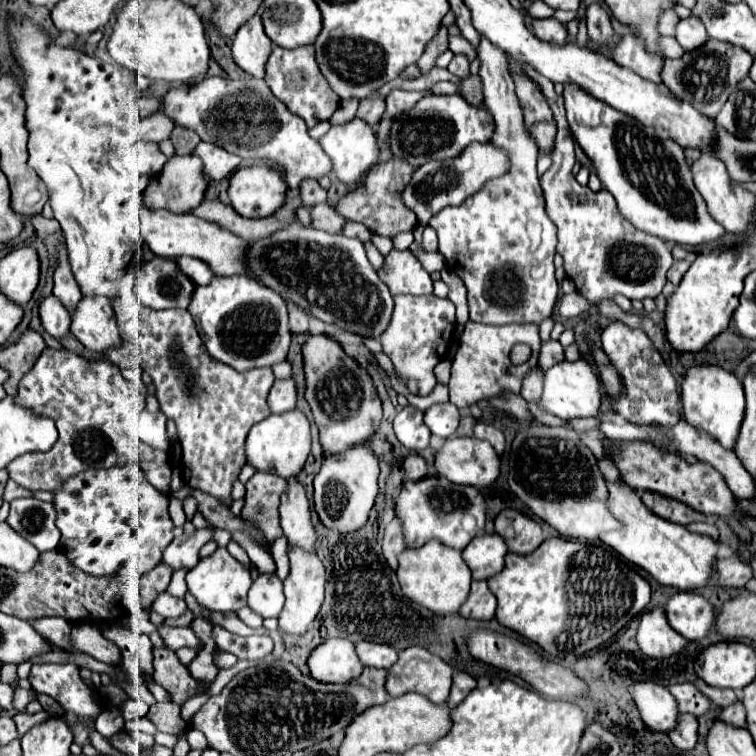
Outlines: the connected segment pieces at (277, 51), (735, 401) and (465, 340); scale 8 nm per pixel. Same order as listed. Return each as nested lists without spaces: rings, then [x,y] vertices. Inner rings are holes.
[[[305,45],[297,49],[273,47],[265,63],[265,81],[273,91],[273,95],[279,101],[283,101],[291,113],[305,119],[307,127],[313,127],[319,121],[331,119],[331,115],[337,111],[341,101],[337,99],[329,83],[325,83],[325,75],[321,75],[321,69],[317,67],[317,59],[313,59],[313,45]]]
[[[693,363],[681,383],[681,405],[687,423],[713,435],[725,449],[733,449],[745,413],[745,393],[731,371],[713,363]]]
[[[469,321],[461,333],[459,349],[453,357],[451,367],[451,379],[449,379],[449,401],[457,409],[471,407],[479,401],[497,399],[503,393],[521,393],[523,379],[529,369],[537,367],[539,363],[539,351],[541,351],[541,339],[537,325],[483,325]],[[515,343],[527,343],[533,349],[533,355],[523,365],[513,365],[509,359],[509,353]]]

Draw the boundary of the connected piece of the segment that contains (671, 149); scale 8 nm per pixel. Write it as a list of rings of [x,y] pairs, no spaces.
[[[565,87],[563,99],[573,135],[595,163],[595,173],[603,187],[613,193],[619,211],[637,229],[679,245],[711,243],[725,235],[725,229],[709,215],[685,163],[683,149],[675,141],[661,141],[653,129],[593,99],[593,95],[585,95],[581,87]]]

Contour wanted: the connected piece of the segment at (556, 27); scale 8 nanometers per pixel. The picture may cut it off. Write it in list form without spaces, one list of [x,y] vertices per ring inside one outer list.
[[[555,17],[533,19],[533,33],[547,43],[567,43],[567,29]]]

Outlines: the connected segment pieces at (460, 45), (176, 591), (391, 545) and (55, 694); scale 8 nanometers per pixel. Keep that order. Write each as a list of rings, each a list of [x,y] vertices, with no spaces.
[[[449,37],[449,49],[457,55],[465,55],[469,61],[475,61],[477,59],[477,53],[475,53],[475,47],[465,39],[465,37]]]
[[[175,571],[173,577],[171,577],[171,583],[169,583],[169,593],[175,595],[175,597],[185,597],[185,591],[187,591],[187,585],[185,585],[185,575],[187,571]]]
[[[393,519],[385,527],[385,537],[383,537],[383,557],[387,559],[389,567],[397,569],[397,555],[405,549],[405,541],[401,535],[401,525],[397,519]]]
[[[43,663],[43,665],[33,665],[31,667],[31,675],[29,675],[29,683],[37,693],[45,693],[49,697],[53,697],[57,703],[61,703],[61,707],[65,711],[73,711],[79,717],[79,725],[71,727],[75,733],[75,743],[85,745],[89,741],[89,731],[83,723],[85,717],[97,717],[101,713],[101,705],[99,705],[99,697],[97,693],[85,685],[79,677],[79,667],[77,665],[53,665],[53,663]]]

